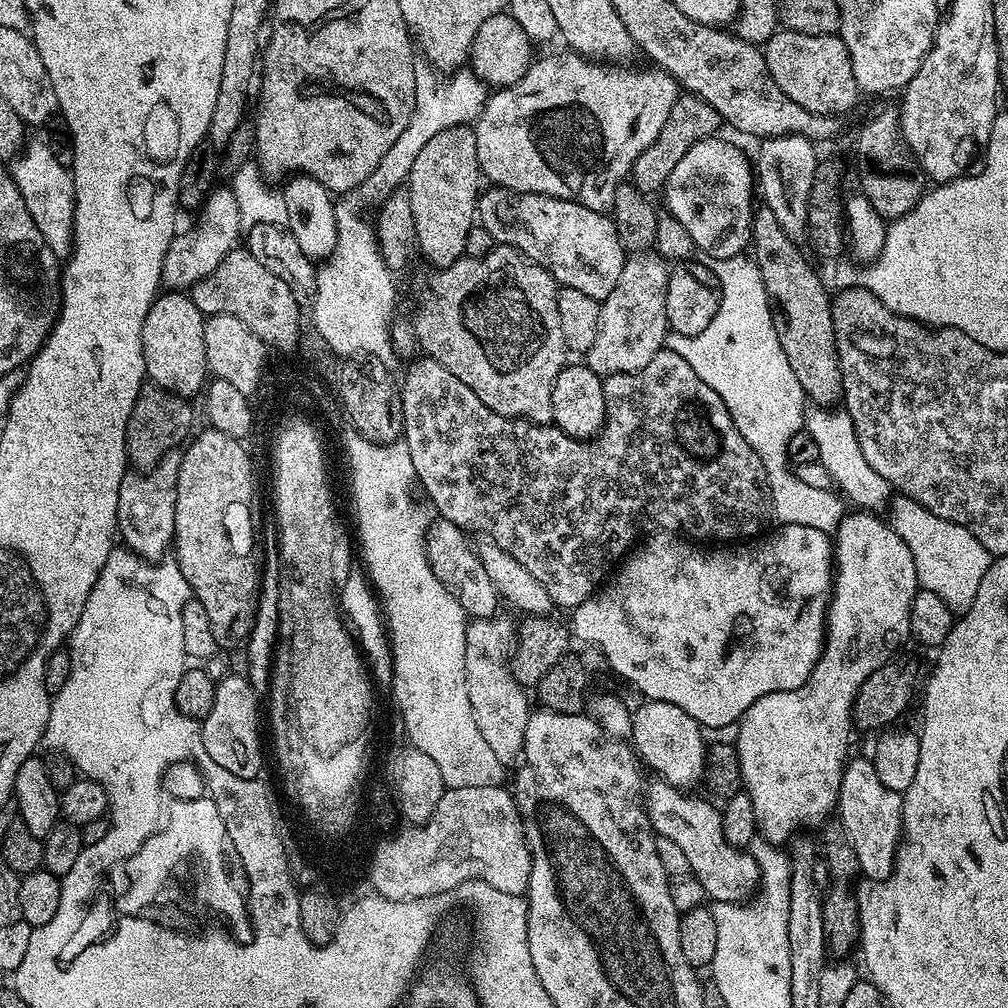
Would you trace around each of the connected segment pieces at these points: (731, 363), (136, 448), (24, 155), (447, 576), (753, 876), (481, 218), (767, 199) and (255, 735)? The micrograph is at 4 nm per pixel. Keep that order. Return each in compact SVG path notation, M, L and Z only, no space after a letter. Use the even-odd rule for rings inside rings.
M748 254L730 258L710 256L707 257L706 265L720 283L721 304L718 306L718 312L702 334L696 337L669 335L666 341L667 347L682 358L686 358L694 374L698 374L698 378L702 378L702 382L706 382L706 386L710 386L710 390L714 390L714 394L718 394L718 398L726 402L726 410L730 410L734 418L734 426L738 426L738 430L746 438L746 442L750 442L758 458L762 458L762 466L768 475L768 490L772 494L772 511L775 519L780 524L814 526L814 530L835 533L840 520L846 515L845 505L832 508L832 497L836 495L835 491L832 491L829 496L824 496L828 488L806 486L806 482L797 478L795 471L790 467L788 447L796 432L805 427L806 397L798 378L794 378L794 370L790 370L790 362L786 362L786 354L778 342L774 308L764 289L762 274L758 270L756 261Z
M145 383L137 395L136 405L130 414L130 422L126 426L128 463L133 469L147 470L154 467L167 452L179 449L189 439L193 428L192 408L188 404L191 403L187 399L173 396L165 388L159 388L157 384Z
M29 139L22 151L11 161L12 180L22 194L22 202L26 202L26 210L30 210L30 218L34 218L34 226L38 226L38 234L46 238L46 246L57 258L67 257L72 250L72 223L74 222L74 182L69 165L58 162L54 158L51 143Z
M433 519L428 526L428 534L424 538L424 549L428 555L434 574L448 587L448 591L456 597L462 610L469 617L490 616L497 611L498 595L479 556L474 551L473 541L461 528L454 526L449 520Z
M657 779L656 785L646 792L646 807L657 836L670 838L686 854L689 870L698 883L704 887L709 901L720 904L738 904L747 901L757 891L760 882L760 868L744 848L736 848L726 840L723 833L721 809L707 804L687 791Z
M492 186L480 193L478 224L490 232L497 245L516 248L529 260L542 265L557 285L582 290L582 294L590 294L595 300L604 301L622 274L626 253L618 238L616 221L611 215L595 212L573 200Z
M770 136L754 156L754 172L758 177L758 184L764 187L763 207L769 208L778 218L778 226L786 230L786 234L793 238L800 238L808 231L808 199L810 186L814 182L814 174L818 157L817 145L805 136Z
M230 674L216 681L214 690L214 706L210 706L210 714L202 722L200 733L206 746L206 754L222 766L222 770L230 770L230 774L241 776L244 780L255 780L261 775L260 767L264 764L264 752L260 749L260 712L262 716L262 700L254 694L248 677L244 674Z

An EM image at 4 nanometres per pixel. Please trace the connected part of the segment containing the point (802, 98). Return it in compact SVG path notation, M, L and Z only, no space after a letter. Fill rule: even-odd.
M780 30L763 45L762 51L774 82L778 82L786 98L794 98L798 106L837 118L855 106L858 89L854 70L839 35L815 36Z

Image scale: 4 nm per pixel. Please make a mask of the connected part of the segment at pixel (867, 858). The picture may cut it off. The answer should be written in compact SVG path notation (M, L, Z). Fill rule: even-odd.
M852 758L844 765L838 819L854 846L861 873L868 875L867 879L872 882L885 880L896 868L898 849L902 843L904 798L901 793L890 790L882 778L878 778L878 770L871 759Z

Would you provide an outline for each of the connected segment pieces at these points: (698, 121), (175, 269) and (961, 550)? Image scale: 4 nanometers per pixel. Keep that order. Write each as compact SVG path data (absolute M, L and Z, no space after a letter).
M681 94L674 102L674 106L670 110L670 118L666 118L666 126L662 126L658 138L654 138L654 142L650 142L647 150L632 164L630 183L639 192L659 193L663 189L664 183L670 178L674 166L678 166L678 162L682 162L686 150L690 150L690 146L694 146L700 140L715 137L719 133L716 132L719 128L722 128L722 121L718 110L714 110L714 106L710 106L697 96Z
M217 187L204 201L204 207L199 209L196 225L189 232L181 231L172 237L172 244L166 250L166 258L162 266L162 280L169 289L188 290L192 285L198 283L226 254L237 247L239 238L242 236L242 225L240 222L240 211L236 195L232 193L231 187Z
M893 495L886 509L886 519L898 538L906 542L914 558L920 588L938 594L953 614L963 614L974 602L974 594L978 594L978 586L982 586L982 578L986 578L986 570L993 562L986 546L982 546L968 528L938 518L938 514L930 514L926 506L914 502L909 496Z

